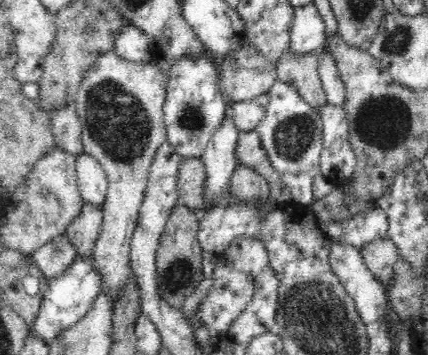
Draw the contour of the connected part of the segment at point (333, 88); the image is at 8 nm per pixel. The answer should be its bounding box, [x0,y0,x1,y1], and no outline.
[319,48,346,107]

